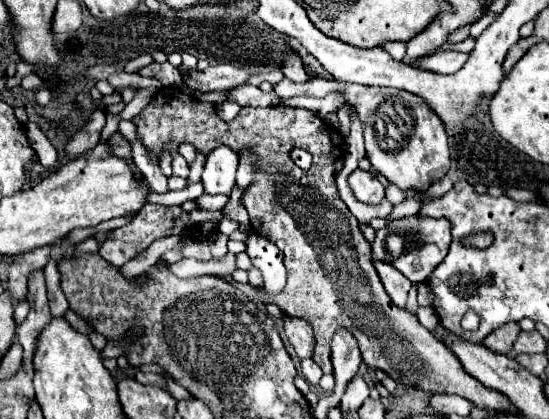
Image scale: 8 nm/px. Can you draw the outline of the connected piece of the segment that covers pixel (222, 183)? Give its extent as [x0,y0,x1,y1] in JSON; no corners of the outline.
[201,146,239,196]

